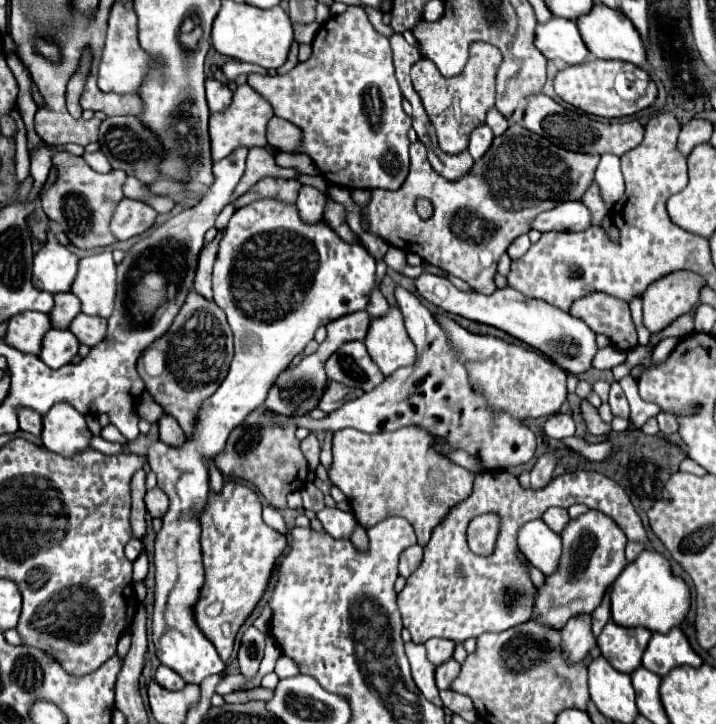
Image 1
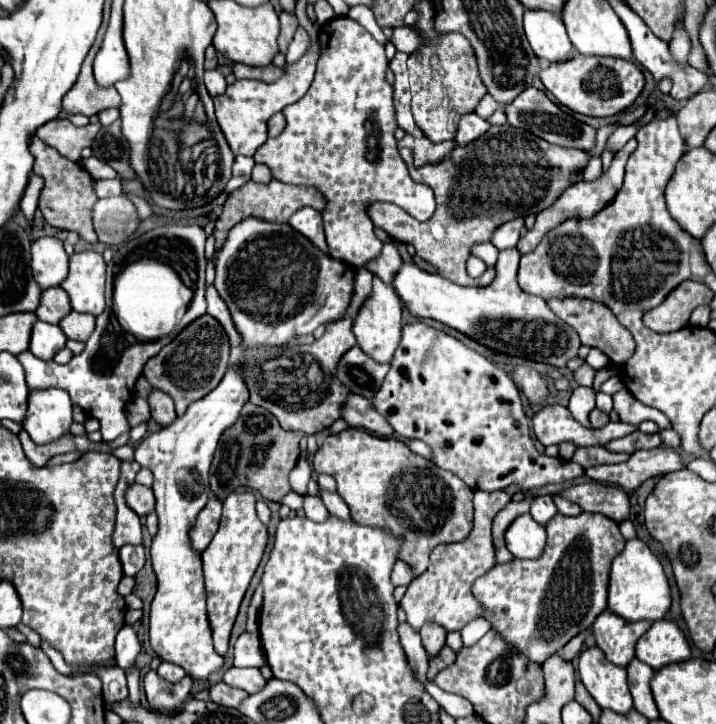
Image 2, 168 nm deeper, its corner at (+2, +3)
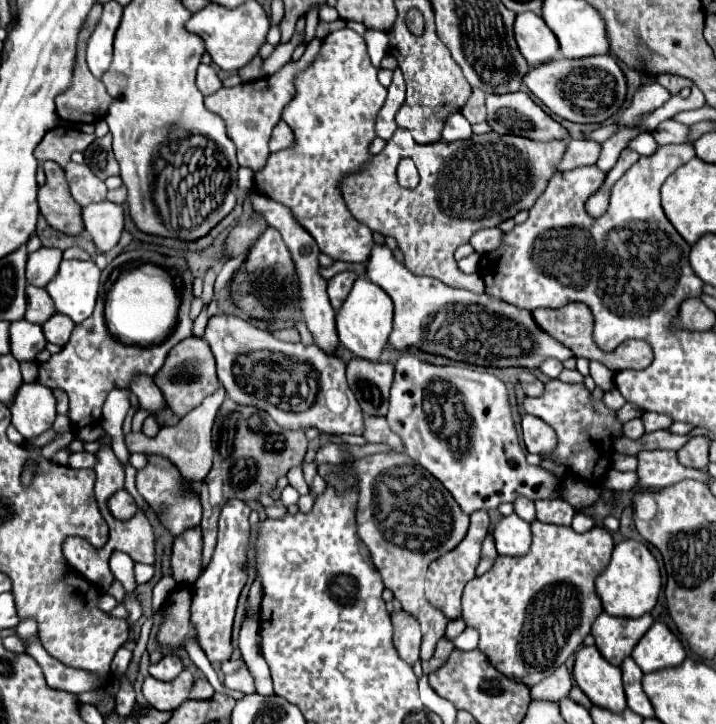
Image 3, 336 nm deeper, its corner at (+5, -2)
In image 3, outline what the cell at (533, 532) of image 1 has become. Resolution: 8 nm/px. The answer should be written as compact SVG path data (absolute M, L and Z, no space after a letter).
M509 515L503 517L495 529L495 545L497 545L497 553L499 555L507 555L507 557L521 557L527 555L529 547L531 547L531 525L523 519L519 519L519 515Z

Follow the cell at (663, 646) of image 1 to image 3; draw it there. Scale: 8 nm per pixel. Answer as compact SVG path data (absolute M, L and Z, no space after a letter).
M657 621L641 637L631 657L641 667L643 673L653 673L665 667L681 665L685 659L685 649L681 641L669 631L669 627Z

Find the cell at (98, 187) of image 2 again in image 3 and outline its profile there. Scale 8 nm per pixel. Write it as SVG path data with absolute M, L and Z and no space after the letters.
M67 163L65 175L69 181L71 195L81 207L87 207L91 203L105 201L107 197L107 187L103 181L99 181L87 165L77 165L77 163Z

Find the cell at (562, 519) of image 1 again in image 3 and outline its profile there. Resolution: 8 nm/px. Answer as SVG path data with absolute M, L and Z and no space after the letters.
M515 499L515 513L525 519L527 523L533 523L537 517L535 517L535 503L531 499Z

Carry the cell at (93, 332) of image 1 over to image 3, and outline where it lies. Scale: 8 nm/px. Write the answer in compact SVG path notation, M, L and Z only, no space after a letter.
M57 313L53 319L43 323L43 333L45 333L47 341L61 345L61 347L67 343L73 329L75 329L75 323L67 315L61 315L61 313Z

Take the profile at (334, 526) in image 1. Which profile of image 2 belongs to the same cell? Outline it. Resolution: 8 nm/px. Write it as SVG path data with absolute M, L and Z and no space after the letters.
M310 494L304 496L304 512L306 512L306 518L314 522L324 522L328 518L328 510L318 496L310 496Z

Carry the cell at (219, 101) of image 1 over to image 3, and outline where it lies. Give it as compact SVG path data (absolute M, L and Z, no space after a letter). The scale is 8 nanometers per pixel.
M199 65L197 69L197 89L207 97L221 89L221 79L217 77L215 69L211 65Z

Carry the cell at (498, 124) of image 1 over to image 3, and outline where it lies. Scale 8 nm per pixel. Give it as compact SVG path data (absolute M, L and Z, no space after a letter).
M473 89L471 99L467 101L467 105L461 109L461 113L467 117L469 123L481 123L487 119L487 111L485 111L485 93L479 89Z

